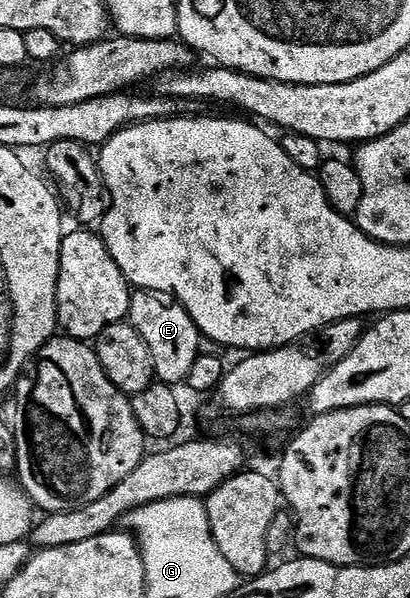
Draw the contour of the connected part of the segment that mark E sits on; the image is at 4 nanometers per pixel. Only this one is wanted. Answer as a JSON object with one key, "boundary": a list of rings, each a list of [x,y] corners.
{"boundary":[[[135,289],[131,293],[127,319],[132,329],[141,337],[141,341],[145,341],[153,357],[156,380],[168,385],[186,384],[189,369],[201,353],[199,326],[193,321],[193,317],[189,317],[186,309],[172,295]]]}

